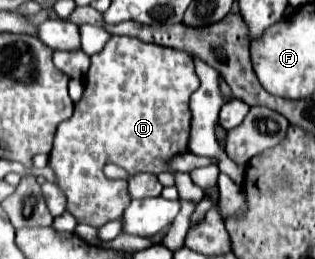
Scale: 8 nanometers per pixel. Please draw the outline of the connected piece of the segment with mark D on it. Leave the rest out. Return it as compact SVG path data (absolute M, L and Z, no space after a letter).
M111 36L99 54L91 56L91 66L85 80L83 98L75 104L69 120L61 122L55 134L53 150L49 154L49 168L55 172L55 184L67 198L67 210L83 224L101 228L111 220L119 220L129 206L127 182L109 180L103 174L105 164L117 164L129 174L167 170L167 162L175 154L187 152L189 144L189 96L199 88L193 58L181 50L169 50L157 44L147 44L131 36Z

